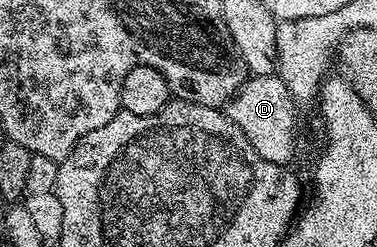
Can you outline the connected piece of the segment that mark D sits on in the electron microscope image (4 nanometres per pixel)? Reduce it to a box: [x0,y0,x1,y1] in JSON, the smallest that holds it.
[227,75,298,166]

